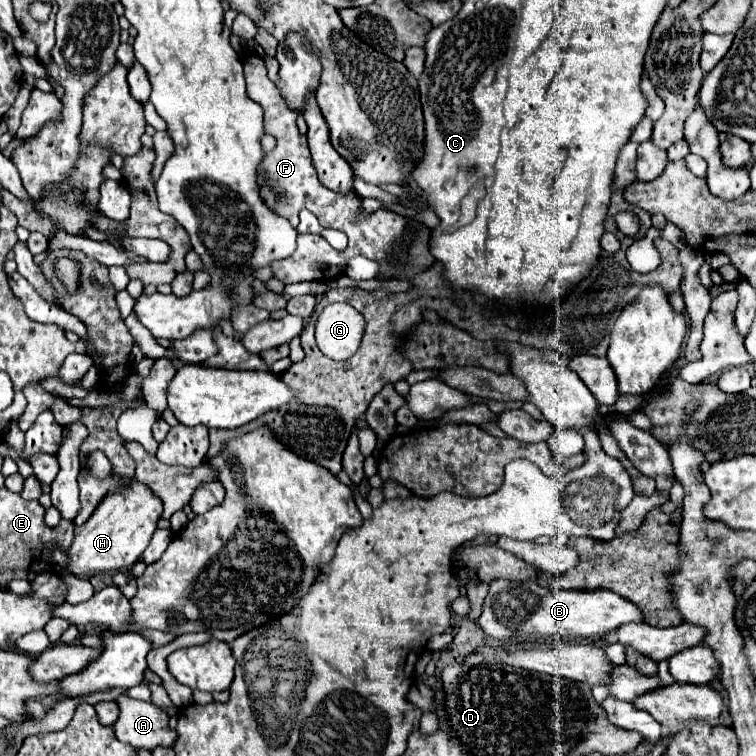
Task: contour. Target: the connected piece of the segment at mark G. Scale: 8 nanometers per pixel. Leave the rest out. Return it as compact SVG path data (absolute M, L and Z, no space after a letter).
M330 304L316 322L316 344L332 360L346 360L360 348L364 316L348 304Z

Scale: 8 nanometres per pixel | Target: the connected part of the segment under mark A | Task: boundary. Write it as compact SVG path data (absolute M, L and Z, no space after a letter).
M120 694L116 704L120 714L112 728L120 742L150 752L156 746L172 746L176 742L176 732L168 728L168 714L162 708L126 694Z

